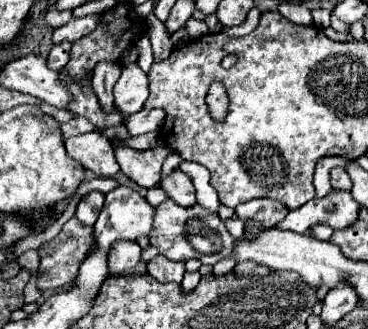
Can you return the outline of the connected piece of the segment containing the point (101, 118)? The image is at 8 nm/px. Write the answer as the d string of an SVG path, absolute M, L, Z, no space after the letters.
M63 67L59 71L59 79L61 83L67 87L67 91L71 93L71 101L69 101L69 111L73 115L81 115L87 121L91 121L99 131L105 127L117 127L123 121L121 111L115 107L113 111L105 111L97 99L97 95L93 93L93 85L91 85L91 75L85 75L83 79L73 79L67 71L67 67Z

